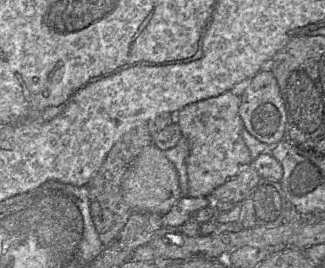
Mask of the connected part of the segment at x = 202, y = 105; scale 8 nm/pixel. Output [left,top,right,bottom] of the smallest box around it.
[175,91,253,197]

